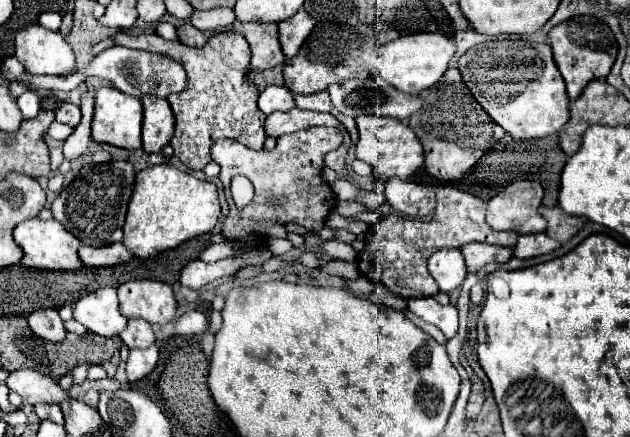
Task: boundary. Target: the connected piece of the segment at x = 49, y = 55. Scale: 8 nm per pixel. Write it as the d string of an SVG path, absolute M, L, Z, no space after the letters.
M30 25L16 35L16 57L30 75L60 75L76 71L72 47L60 33Z

